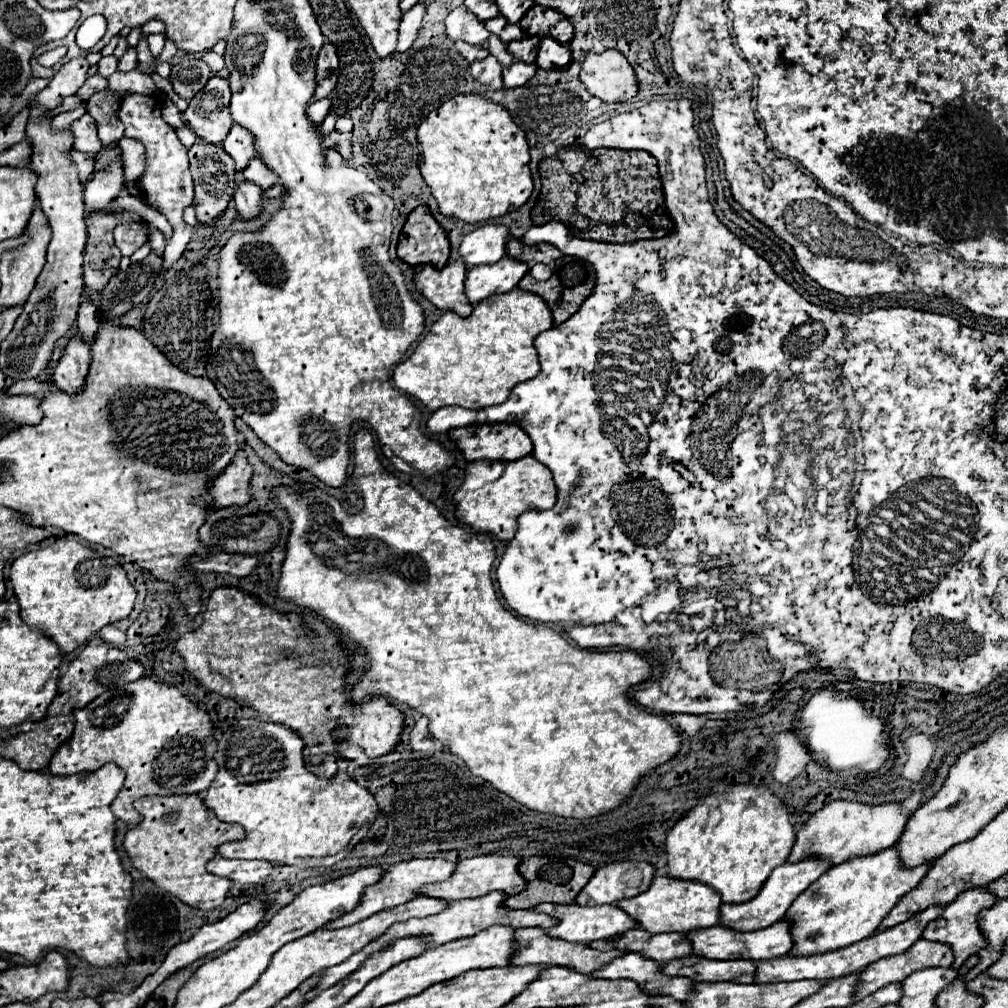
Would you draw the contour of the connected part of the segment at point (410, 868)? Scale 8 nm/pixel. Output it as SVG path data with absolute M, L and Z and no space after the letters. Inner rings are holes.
M428 857L428 859L410 859L410 861L402 861L402 863L396 863L396 865L390 865L382 877L382 881L374 887L368 887L362 895L362 901L360 905L348 913L348 917L340 917L336 921L332 921L328 925L328 929L336 929L336 927L348 927L348 925L354 925L378 911L384 911L384 909L392 909L392 907L398 907L402 903L408 903L412 901L414 897L418 897L416 889L422 889L424 885L428 883L438 883L438 881L446 881L448 877L452 877L456 869L456 863L454 861L446 861L446 859L434 859L434 857Z

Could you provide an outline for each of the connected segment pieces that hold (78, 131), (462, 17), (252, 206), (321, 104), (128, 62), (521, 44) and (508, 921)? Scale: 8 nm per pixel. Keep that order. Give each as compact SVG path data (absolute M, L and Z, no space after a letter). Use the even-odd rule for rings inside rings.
M84 113L78 121L74 121L70 125L70 131L72 131L72 137L74 137L74 149L76 151L82 151L82 153L98 153L102 149L102 143L96 135L96 121Z
M456 7L452 13L448 13L446 33L452 41L468 41L470 45L482 45L490 37L482 21L468 13L464 7Z
M242 181L236 187L234 193L234 201L236 201L236 209L242 217L254 217L260 211L262 205L262 189L258 185L254 185L252 181Z
M326 97L326 99L320 99L320 101L314 101L314 103L310 103L310 107L308 107L308 117L310 117L310 121L314 123L314 125L320 125L322 121L324 121L324 117L326 117L326 113L328 113L328 109L330 109L330 97Z
M130 47L130 49L124 53L124 57L120 59L118 69L120 69L120 71L130 71L130 69L136 69L136 63L138 63L138 59L136 59L136 47Z
M524 37L520 41L508 43L508 53L512 53L516 61L534 63L536 53L538 53L538 45L540 45L540 37Z
M488 893L488 897L476 897L476 899L464 899L464 901L452 901L450 907L442 913L436 913L436 915L428 915L424 919L410 919L410 921L404 921L404 923L396 923L392 925L382 937L378 937L376 941L372 941L372 945L366 945L362 951L354 953L348 961L340 963L340 965L334 965L332 969L326 969L326 973L322 975L318 987L314 991L310 991L306 995L306 1001L310 1001L312 997L316 997L320 991L332 987L334 983L338 983L340 979L344 979L346 975L350 975L352 971L356 971L362 961L370 955L370 953L376 953L382 949L382 945L388 945L388 941L394 941L398 937L408 937L408 935L430 935L430 945L436 947L436 945L442 945L442 943L448 943L448 941L454 941L454 939L460 939L460 937L470 937L470 935L476 935L492 925L510 925L514 929L518 927L544 927L544 929L552 929L552 925L556 925L556 919L554 917L548 917L544 913L536 913L534 909L524 909L524 911L514 911L514 909L504 909L504 893Z

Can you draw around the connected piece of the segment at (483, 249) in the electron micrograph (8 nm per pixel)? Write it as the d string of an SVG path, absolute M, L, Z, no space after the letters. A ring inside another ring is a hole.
M486 223L462 237L458 253L468 269L476 265L492 265L504 257L506 241L508 229L504 225Z

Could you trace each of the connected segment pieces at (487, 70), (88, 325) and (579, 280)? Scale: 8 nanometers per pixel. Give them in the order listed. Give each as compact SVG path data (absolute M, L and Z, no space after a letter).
M488 55L484 61L472 63L470 73L472 73L472 77L476 77L476 81L480 81L482 85L488 85L494 91L504 87L502 85L502 67L496 61L496 57L492 57L492 55Z
M90 297L82 299L76 325L78 325L78 335L84 337L84 341L94 339L96 329L98 329L98 321L96 321L96 305L94 305L94 301L90 301Z
M510 239L508 245L506 245L506 255L512 257L512 259L518 259L518 261L524 261L528 267L532 267L536 263L544 263L552 269L552 277L548 281L536 281L536 279L532 279L530 273L526 273L518 287L524 289L524 291L532 291L532 293L540 295L548 303L548 307L552 311L552 317L554 317L554 325L560 325L570 315L574 315L574 311L582 305L582 301L594 289L594 269L592 269L592 265L560 253L554 245L548 245L548 243L524 245L520 239Z

